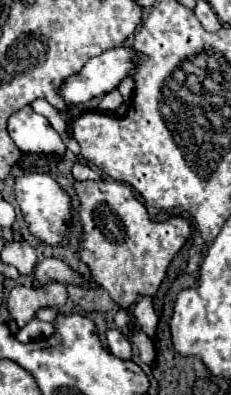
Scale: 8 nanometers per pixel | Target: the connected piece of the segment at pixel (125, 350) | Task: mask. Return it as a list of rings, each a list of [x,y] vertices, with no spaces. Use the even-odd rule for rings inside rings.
[[[108,330],[106,332],[106,338],[108,338],[108,348],[110,352],[120,358],[120,360],[130,360],[132,356],[132,346],[130,346],[130,340],[120,332],[120,330]]]

